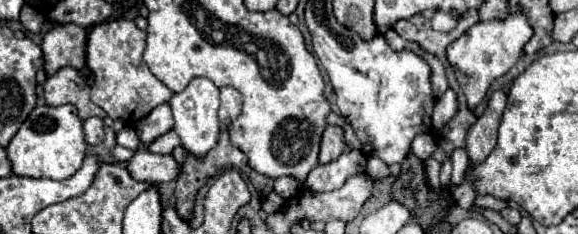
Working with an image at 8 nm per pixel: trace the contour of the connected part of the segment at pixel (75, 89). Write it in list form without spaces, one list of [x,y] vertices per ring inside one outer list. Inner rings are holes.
[[[61,68],[57,74],[47,78],[43,88],[45,88],[47,106],[73,104],[81,120],[87,120],[91,116],[99,116],[99,118],[107,116],[99,106],[91,102],[87,82],[73,68]]]

